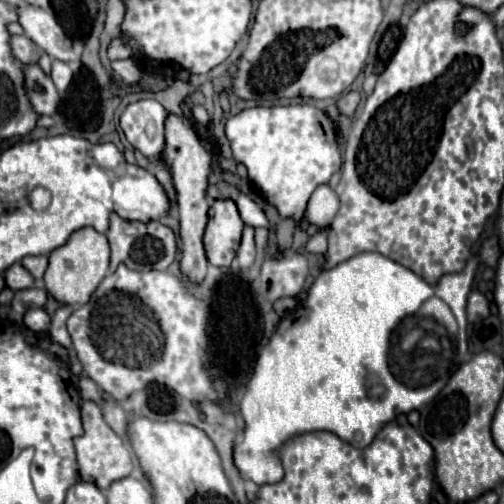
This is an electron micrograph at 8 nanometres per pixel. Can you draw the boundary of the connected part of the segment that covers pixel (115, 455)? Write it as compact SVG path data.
M94 402L82 404L82 424L84 424L84 434L74 440L80 478L96 484L100 490L106 490L112 482L130 476L134 470L132 452L128 450L124 440L116 432L112 432L112 428L108 428L108 424L104 422L102 410Z

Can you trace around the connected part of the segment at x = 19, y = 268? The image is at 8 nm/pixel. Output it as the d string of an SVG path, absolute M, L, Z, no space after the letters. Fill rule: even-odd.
M12 264L12 268L8 268L4 272L4 282L8 288L12 288L14 292L16 290L24 290L24 288L32 288L34 284L34 278L30 276L30 272L22 266L22 264Z

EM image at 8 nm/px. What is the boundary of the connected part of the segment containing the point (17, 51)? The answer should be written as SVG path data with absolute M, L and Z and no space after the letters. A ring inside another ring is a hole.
M24 34L22 36L10 36L10 46L12 46L12 54L24 64L34 64L40 58L40 48L30 38L26 38Z

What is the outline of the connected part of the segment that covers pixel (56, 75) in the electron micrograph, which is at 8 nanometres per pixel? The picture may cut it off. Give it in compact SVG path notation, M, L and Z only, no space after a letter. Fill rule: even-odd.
M54 60L54 62L52 62L50 78L54 80L54 84L56 84L58 92L60 92L60 94L64 94L64 92L66 92L66 88L70 86L70 82L72 82L72 70L68 68L68 64L66 64L66 62Z

